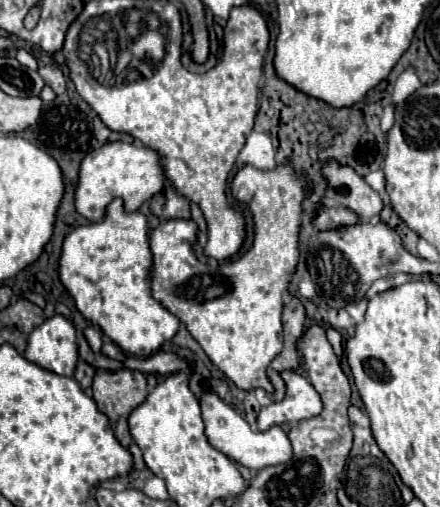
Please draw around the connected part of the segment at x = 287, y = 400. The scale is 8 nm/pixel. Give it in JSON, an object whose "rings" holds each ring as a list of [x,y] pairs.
{"rings":[[[284,371],[282,379],[286,381],[286,397],[280,403],[262,407],[258,415],[258,429],[266,431],[282,423],[300,423],[302,419],[318,417],[322,413],[322,401],[312,383],[296,371]]]}

